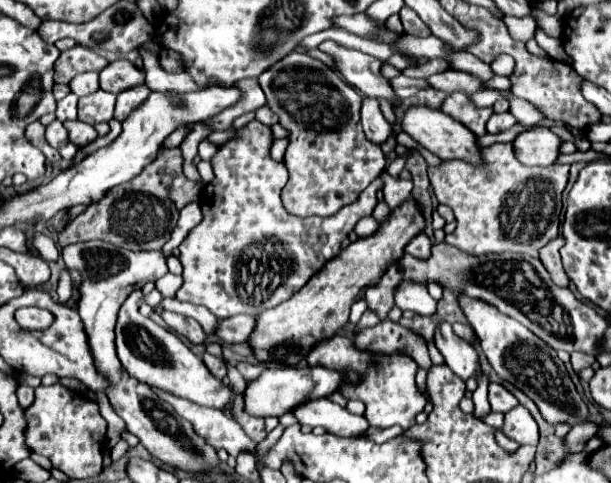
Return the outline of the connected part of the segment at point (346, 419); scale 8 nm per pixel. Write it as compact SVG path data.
M330 399L306 401L304 405L294 409L294 415L298 417L300 425L322 427L338 437L358 437L364 435L370 427L364 417L348 413L346 407L340 407Z

